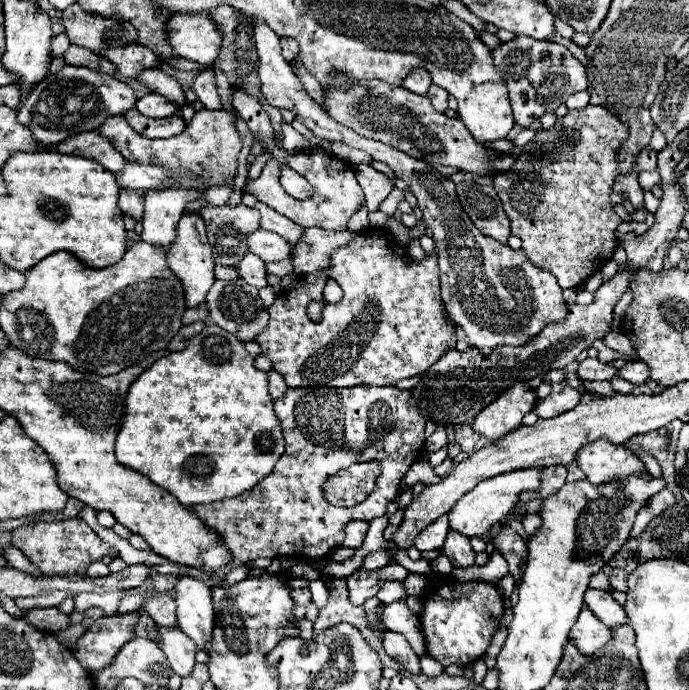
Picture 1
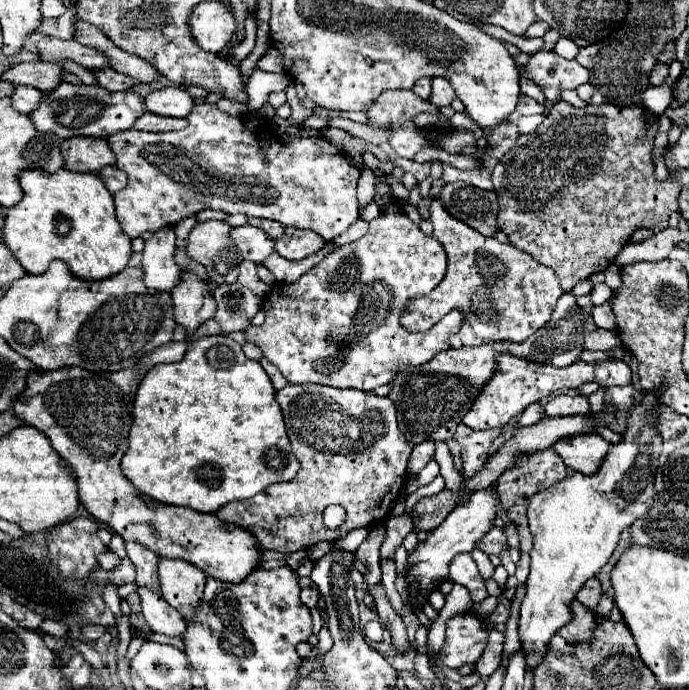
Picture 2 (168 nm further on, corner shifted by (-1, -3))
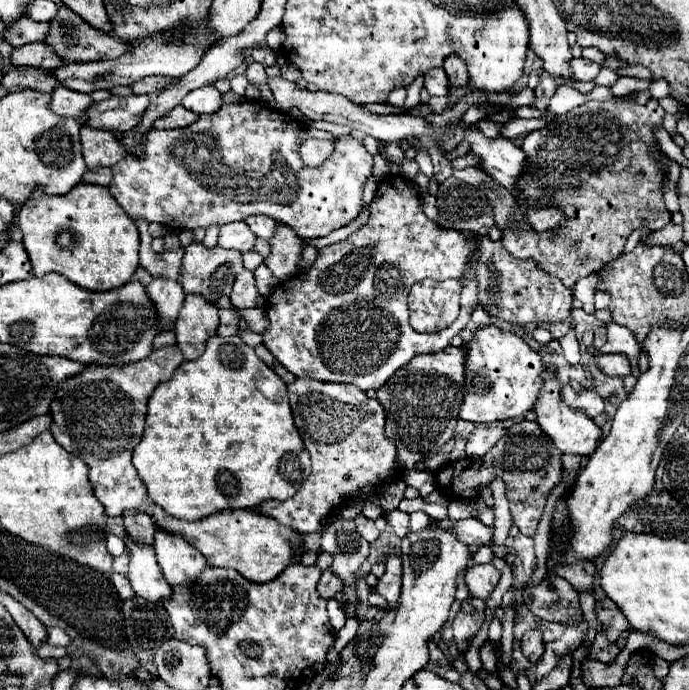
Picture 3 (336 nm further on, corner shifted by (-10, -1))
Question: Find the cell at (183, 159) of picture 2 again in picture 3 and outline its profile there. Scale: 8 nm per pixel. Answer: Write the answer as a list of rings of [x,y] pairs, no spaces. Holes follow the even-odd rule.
[[[242,101],[238,105],[222,105],[218,111],[200,115],[196,123],[182,129],[154,131],[144,135],[122,133],[120,143],[128,151],[124,163],[112,167],[114,179],[110,183],[110,193],[124,209],[124,213],[138,221],[160,223],[164,227],[178,229],[198,229],[210,227],[214,223],[246,221],[250,215],[270,215],[278,223],[286,223],[298,231],[298,235],[316,239],[324,237],[340,227],[352,223],[362,209],[362,191],[372,175],[372,155],[366,151],[362,141],[350,135],[334,139],[332,155],[320,167],[306,167],[300,159],[300,145],[306,139],[334,139],[328,131],[318,131],[304,127],[300,121],[292,119],[262,101]],[[134,149],[142,149],[142,157],[134,155]]]

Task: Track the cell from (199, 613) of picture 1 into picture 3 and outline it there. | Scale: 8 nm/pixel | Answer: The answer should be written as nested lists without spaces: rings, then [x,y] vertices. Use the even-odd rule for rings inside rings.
[[[156,529],[154,533],[154,551],[170,587],[190,587],[208,567],[206,557],[190,547],[186,539],[162,529]]]

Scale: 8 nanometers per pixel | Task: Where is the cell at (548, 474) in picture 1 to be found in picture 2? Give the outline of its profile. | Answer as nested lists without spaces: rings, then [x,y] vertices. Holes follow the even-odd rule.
[[[543,449],[543,451],[535,451],[535,453],[517,455],[515,465],[509,467],[505,473],[501,473],[501,477],[503,477],[503,511],[507,513],[507,517],[511,519],[511,523],[519,531],[519,541],[521,541],[521,551],[523,553],[529,553],[531,543],[533,543],[531,533],[529,533],[529,525],[527,525],[527,517],[525,517],[527,505],[529,505],[529,501],[535,493],[563,481],[567,477],[565,469],[567,469],[565,463],[561,461],[561,457],[553,449]]]

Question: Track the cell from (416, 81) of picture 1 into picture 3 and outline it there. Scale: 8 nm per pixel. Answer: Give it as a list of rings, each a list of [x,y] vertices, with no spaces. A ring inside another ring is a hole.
[[[432,69],[424,75],[424,89],[430,95],[448,95],[448,83],[446,73],[442,69]]]

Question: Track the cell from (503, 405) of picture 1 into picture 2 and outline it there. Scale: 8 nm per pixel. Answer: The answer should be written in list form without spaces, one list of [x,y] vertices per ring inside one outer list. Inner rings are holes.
[[[509,353],[497,355],[497,369],[493,371],[493,377],[483,385],[483,389],[477,395],[477,401],[473,401],[469,413],[465,413],[465,417],[461,417],[461,423],[467,425],[469,429],[505,427],[515,415],[519,415],[523,409],[527,409],[527,405],[553,395],[553,391],[561,391],[561,389],[569,389],[569,387],[575,389],[589,381],[595,381],[601,387],[629,385],[631,369],[621,359],[605,359],[605,361],[595,361],[595,363],[575,361],[573,365],[559,369],[559,367],[553,367],[551,363],[537,365],[535,361],[525,361],[523,357],[515,357]]]

